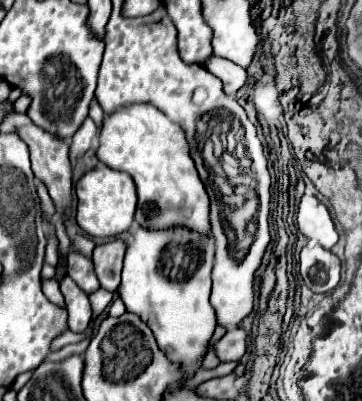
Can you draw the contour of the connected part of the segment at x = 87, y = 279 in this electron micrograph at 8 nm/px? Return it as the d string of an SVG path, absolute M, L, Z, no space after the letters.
M72 249L68 253L68 275L80 285L80 289L84 289L86 293L92 293L96 289L100 289L100 283L96 279L94 273L94 265L90 261L90 257L82 255L80 251Z

